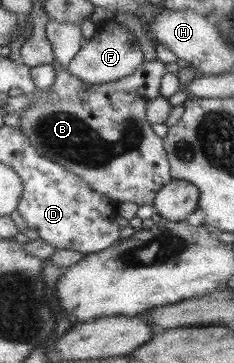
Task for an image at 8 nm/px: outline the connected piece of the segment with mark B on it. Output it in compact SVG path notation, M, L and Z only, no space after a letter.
M158 60L142 62L134 74L122 77L111 83L90 84L90 89L84 91L84 95L74 97L74 99L68 99L68 101L66 101L66 99L56 99L56 101L54 101L54 99L48 97L50 89L43 90L37 88L34 94L32 94L34 96L34 103L32 103L28 109L24 109L22 115L19 116L21 124L18 128L24 130L24 134L26 134L26 136L30 138L30 142L32 142L32 146L37 148L38 152L42 153L42 156L46 156L46 158L50 158L50 160L62 164L64 168L68 168L70 172L74 172L74 174L78 174L78 176L82 176L93 190L112 198L115 203L132 202L132 204L137 204L137 206L142 204L152 205L157 193L172 179L170 176L169 162L166 162L168 153L165 151L164 140L160 140L160 138L150 130L150 122L146 120L145 114L146 104L149 100L160 96L160 84L162 76L165 75L164 72L166 72L166 70L164 70L164 63L158 62Z

